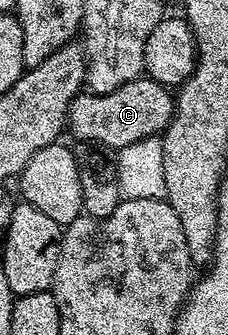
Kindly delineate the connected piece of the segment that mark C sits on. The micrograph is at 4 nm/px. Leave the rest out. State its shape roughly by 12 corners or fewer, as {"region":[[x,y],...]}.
{"region":[[141,75],[81,91],[66,129],[108,151],[163,134],[173,94]]}

